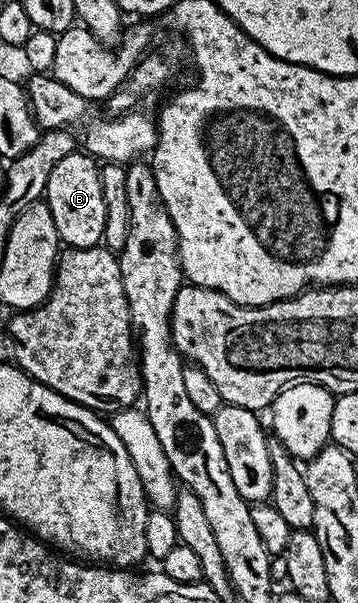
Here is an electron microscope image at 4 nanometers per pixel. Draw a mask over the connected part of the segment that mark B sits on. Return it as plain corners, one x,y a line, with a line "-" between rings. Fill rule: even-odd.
74,152
63,156
55,164
47,180
44,202
51,208
55,228
66,247
78,250
102,245
103,224
107,220
107,204
103,202
101,166
98,159
85,152

